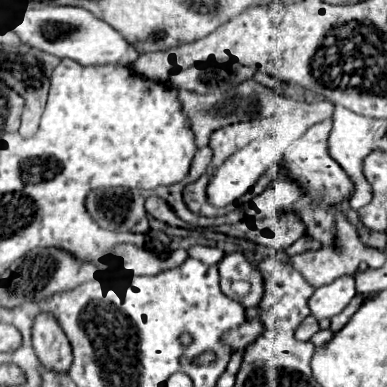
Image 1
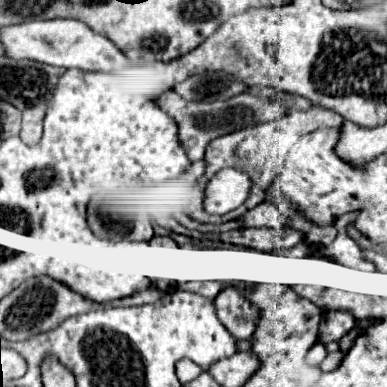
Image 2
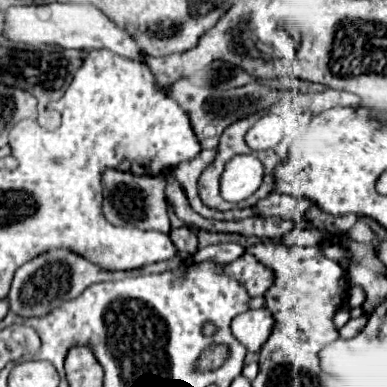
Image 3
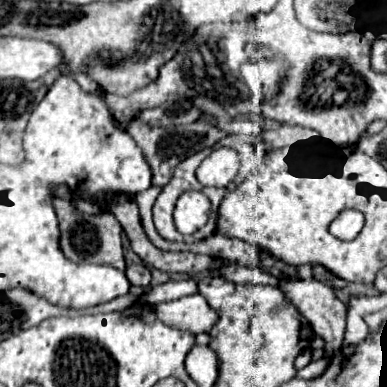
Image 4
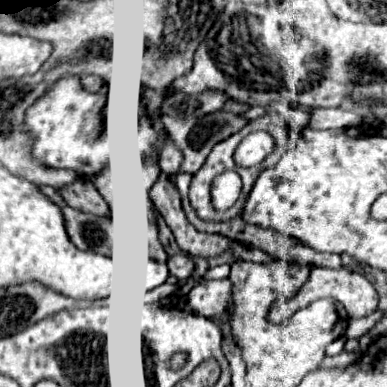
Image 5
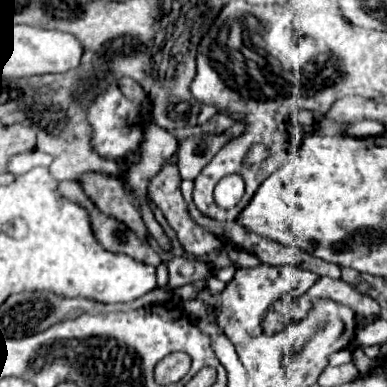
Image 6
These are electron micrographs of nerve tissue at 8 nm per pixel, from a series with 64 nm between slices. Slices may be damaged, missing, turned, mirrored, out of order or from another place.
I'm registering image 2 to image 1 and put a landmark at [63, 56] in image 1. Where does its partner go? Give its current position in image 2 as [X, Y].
[65, 67]

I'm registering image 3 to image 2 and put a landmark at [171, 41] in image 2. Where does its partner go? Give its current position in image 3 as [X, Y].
[188, 30]

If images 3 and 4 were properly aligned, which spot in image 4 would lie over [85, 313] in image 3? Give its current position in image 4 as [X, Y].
[39, 343]

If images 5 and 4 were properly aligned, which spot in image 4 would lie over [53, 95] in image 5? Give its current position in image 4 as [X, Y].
[57, 99]

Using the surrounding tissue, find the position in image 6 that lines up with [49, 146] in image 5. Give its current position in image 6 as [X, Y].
[94, 142]

